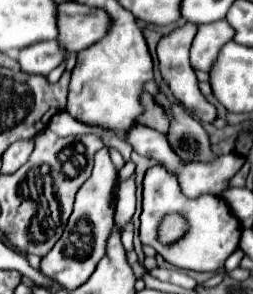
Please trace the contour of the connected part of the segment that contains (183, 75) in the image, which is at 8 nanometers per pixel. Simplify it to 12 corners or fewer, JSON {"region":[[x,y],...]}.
{"region":[[195,23],[157,45],[159,71],[179,103],[201,121],[217,119],[189,63]]}

